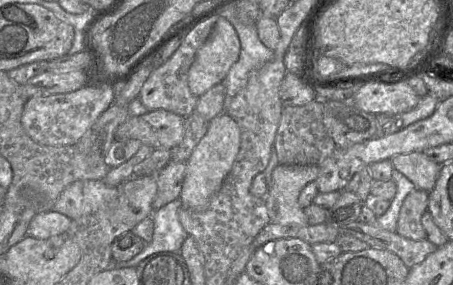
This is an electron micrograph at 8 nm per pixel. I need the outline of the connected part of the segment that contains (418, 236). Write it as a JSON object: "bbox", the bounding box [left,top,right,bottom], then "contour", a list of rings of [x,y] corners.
{"bbox":[396,189,429,241],"contour":[[[415,189],[410,192],[400,209],[396,232],[414,241],[426,239],[426,232],[421,223],[429,204],[429,193]]]}

